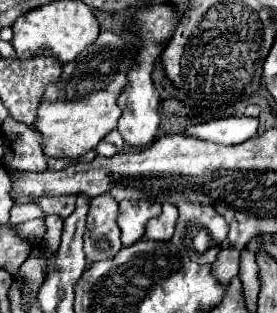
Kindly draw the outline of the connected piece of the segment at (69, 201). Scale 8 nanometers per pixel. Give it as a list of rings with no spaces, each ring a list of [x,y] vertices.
[[[68,195],[68,197],[44,197],[44,199],[32,199],[32,203],[36,203],[46,215],[68,217],[74,211],[76,197],[74,195]]]

